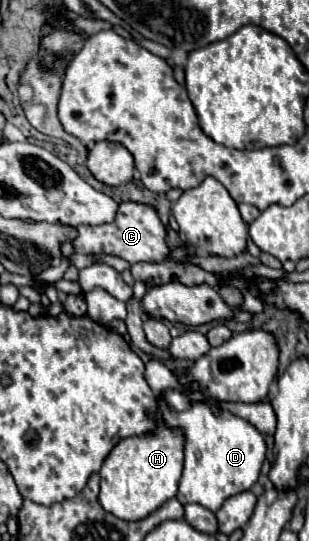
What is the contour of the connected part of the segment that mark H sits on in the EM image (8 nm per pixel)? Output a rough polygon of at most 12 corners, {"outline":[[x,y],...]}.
{"outline":[[165,425],[121,439],[99,501],[139,521],[175,497],[185,433]]}

